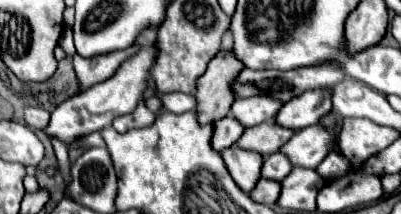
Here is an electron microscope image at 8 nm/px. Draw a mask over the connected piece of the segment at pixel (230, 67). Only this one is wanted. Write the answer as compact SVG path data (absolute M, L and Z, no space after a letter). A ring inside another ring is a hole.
M228 52L218 54L210 60L206 72L196 80L196 114L200 124L214 124L228 116L228 110L234 102L230 96L230 76L242 68L242 62Z

